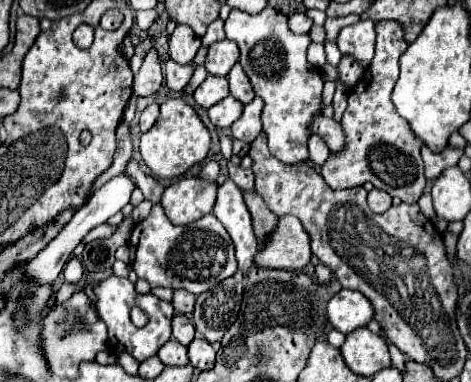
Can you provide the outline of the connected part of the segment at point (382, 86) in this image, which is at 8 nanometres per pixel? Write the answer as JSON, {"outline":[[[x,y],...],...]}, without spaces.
{"outline":[[[395,21],[375,23],[375,32],[375,58],[361,82],[351,88],[353,92],[349,94],[349,106],[341,118],[347,134],[345,150],[329,156],[321,168],[321,176],[331,188],[353,188],[371,182],[389,196],[415,204],[425,188],[423,160],[419,154],[423,142],[415,138],[413,130],[409,130],[409,122],[397,114],[391,102],[391,92],[399,78],[399,58],[407,50],[407,42],[403,40],[401,26]]]}

